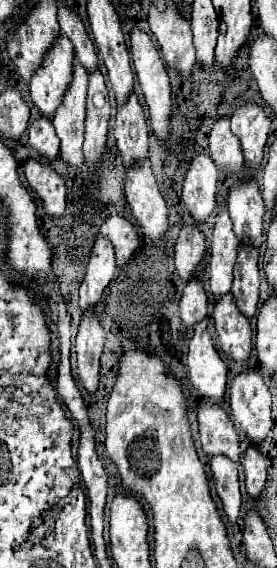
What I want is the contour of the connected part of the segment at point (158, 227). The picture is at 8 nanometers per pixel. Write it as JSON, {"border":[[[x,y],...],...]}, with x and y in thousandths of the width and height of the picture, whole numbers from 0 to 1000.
{"border":[[[534,280],[462,298],[455,350],[484,386],[513,400],[520,417],[549,424],[578,424],[585,414],[606,407],[606,368],[592,347],[570,336]]]}

